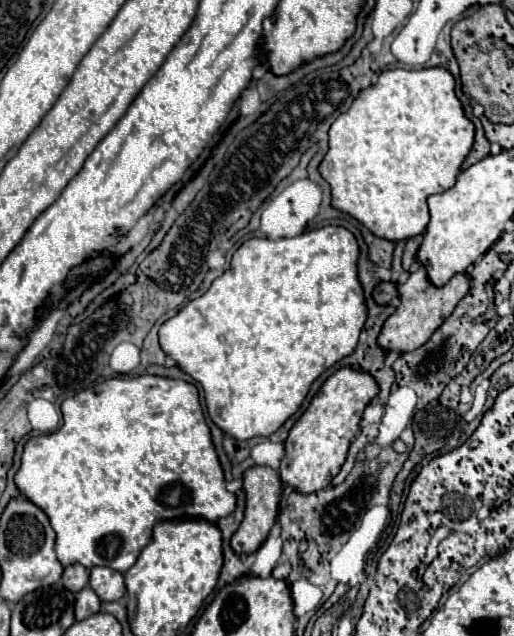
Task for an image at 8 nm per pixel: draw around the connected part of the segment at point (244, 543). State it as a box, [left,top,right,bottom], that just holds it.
[232,466,282,554]

